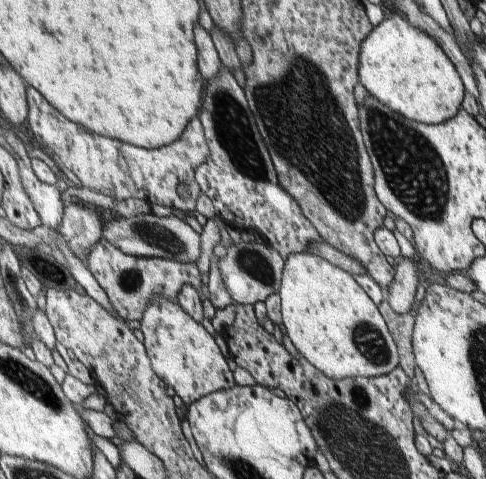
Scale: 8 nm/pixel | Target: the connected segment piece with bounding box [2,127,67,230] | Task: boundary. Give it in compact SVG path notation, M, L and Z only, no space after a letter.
M5 129L6 142L15 151L15 158L21 173L21 180L32 200L35 210L41 219L40 226L56 230L63 220L63 211L66 208L65 195L55 185L42 183L32 171L31 159L26 152L26 146L12 130Z

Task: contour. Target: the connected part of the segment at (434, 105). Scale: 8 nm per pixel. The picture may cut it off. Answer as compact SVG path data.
M392 14L389 20L384 19L375 26L373 33L362 44L360 76L362 92L368 92L382 105L406 119L426 125L438 125L453 119L458 110L461 110L460 104L464 100L464 86L460 80L460 72L448 54L432 37L412 27L408 20L404 20L398 14Z

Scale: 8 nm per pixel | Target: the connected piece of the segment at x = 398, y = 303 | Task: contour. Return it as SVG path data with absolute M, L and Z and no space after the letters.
M407 257L400 259L397 276L389 290L386 291L387 304L392 310L398 313L411 310L419 286L418 270L417 258L414 260Z

